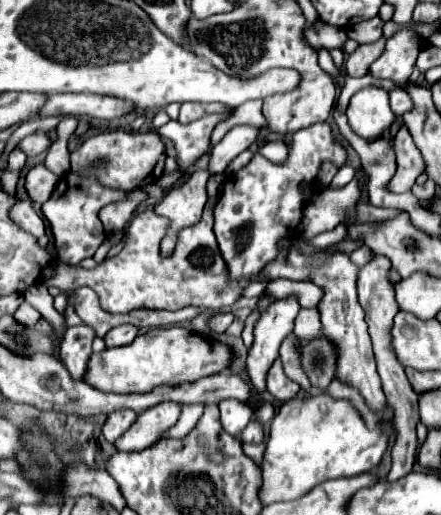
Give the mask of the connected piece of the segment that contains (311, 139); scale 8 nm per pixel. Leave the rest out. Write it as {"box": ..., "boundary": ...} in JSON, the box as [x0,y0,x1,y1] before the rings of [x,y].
{"box":[213,123,347,281],"boundary":[[[315,123],[313,127],[293,133],[287,147],[289,155],[283,163],[269,161],[261,153],[255,153],[253,159],[235,173],[235,183],[223,185],[221,199],[215,207],[213,233],[231,281],[261,279],[263,269],[277,259],[281,243],[293,237],[301,223],[305,209],[303,187],[317,179],[317,171],[325,161],[337,167],[343,167],[347,161],[347,151],[335,141],[329,123]]]}

